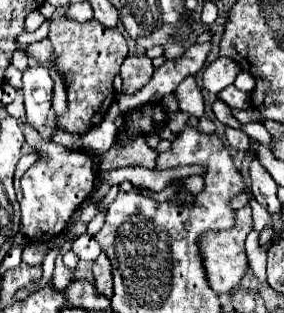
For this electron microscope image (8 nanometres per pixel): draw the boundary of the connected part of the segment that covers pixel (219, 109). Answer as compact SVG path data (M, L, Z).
M216 99L216 101L212 103L212 111L214 111L214 115L216 115L216 119L218 119L220 123L224 123L224 125L228 125L228 127L240 127L240 123L232 117L230 107L224 105L220 99Z

